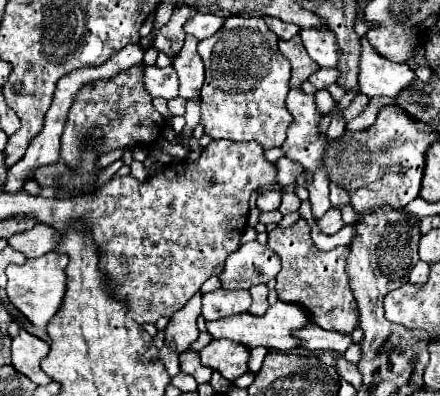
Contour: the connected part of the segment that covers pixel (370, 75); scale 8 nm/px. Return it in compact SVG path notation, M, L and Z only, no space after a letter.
M362 37L362 57L358 83L360 91L370 97L396 97L400 91L410 87L416 79L416 73L406 63L392 63L384 59L376 49Z

